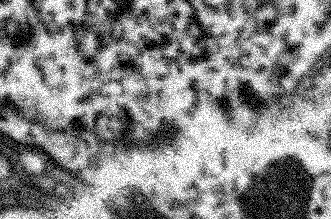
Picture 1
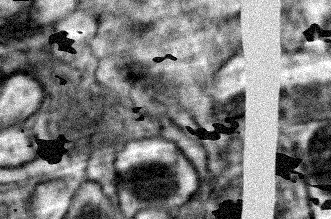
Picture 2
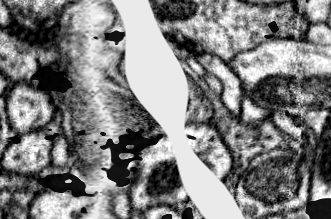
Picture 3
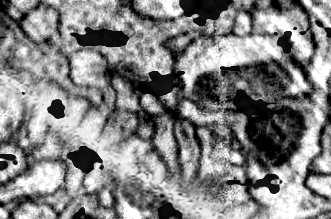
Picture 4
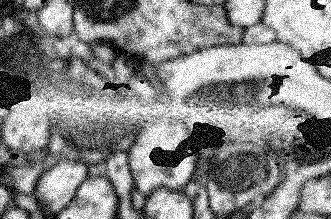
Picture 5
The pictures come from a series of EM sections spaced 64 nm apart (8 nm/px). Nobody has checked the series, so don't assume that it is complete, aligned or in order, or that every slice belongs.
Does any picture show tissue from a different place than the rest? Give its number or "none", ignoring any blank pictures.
1

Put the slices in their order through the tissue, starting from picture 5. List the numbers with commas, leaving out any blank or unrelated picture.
5, 3, 2, 4

